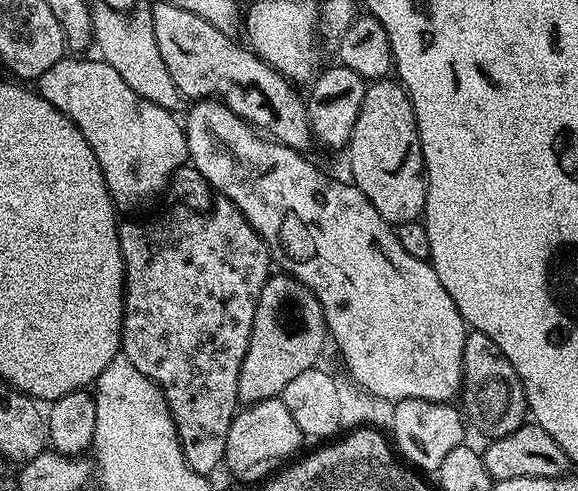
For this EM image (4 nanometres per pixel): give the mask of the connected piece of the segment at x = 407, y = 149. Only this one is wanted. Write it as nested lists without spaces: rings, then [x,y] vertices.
[[[396,79],[374,80],[363,94],[363,106],[359,106],[359,118],[355,118],[355,130],[347,145],[349,152],[349,172],[352,183],[369,199],[371,206],[391,226],[421,220],[425,210],[425,159],[421,153],[421,139],[417,129],[417,119],[411,106],[407,89]]]

